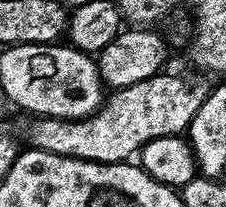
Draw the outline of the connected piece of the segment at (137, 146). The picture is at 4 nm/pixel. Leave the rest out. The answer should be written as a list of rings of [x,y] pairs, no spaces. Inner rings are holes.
[[[160,71],[154,73],[149,79],[141,79],[141,83],[133,83],[124,89],[117,89],[106,94],[105,100],[94,113],[88,117],[77,119],[61,119],[60,117],[36,116],[35,121],[27,129],[26,144],[33,149],[49,151],[53,155],[65,155],[73,159],[85,159],[96,161],[106,165],[117,165],[132,160],[142,149],[145,143],[162,137],[178,137],[186,134],[191,127],[193,115],[201,107],[201,103],[207,97],[208,86],[190,85],[183,77],[175,73]]]

